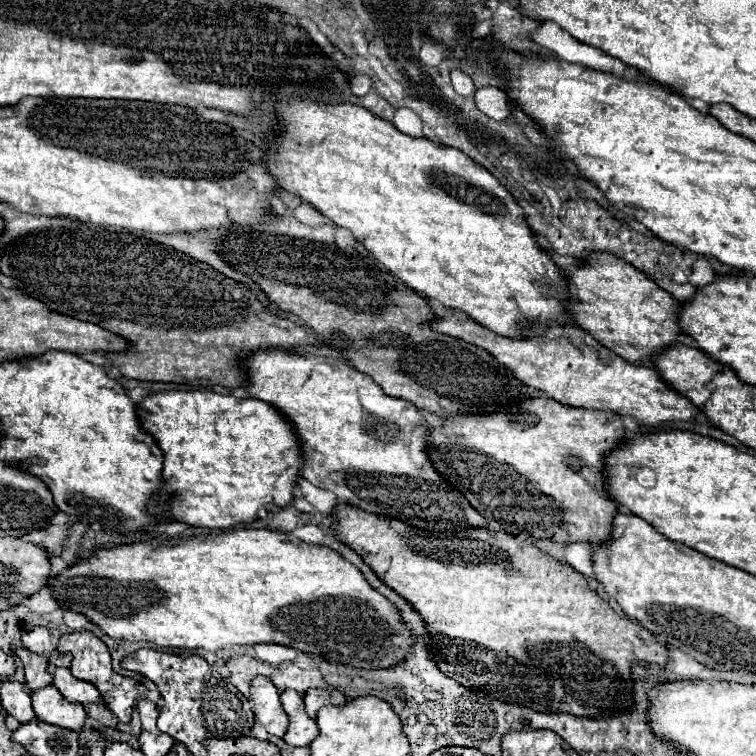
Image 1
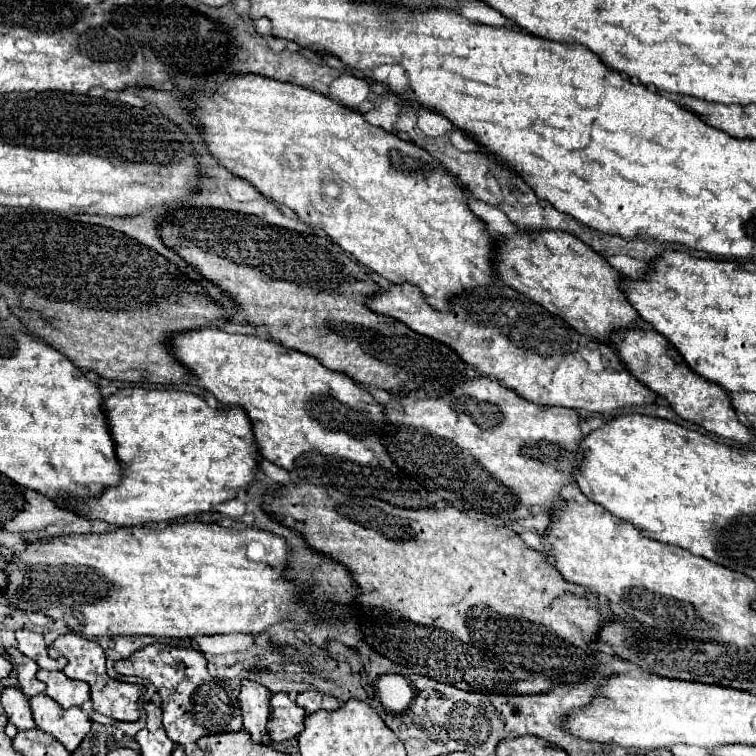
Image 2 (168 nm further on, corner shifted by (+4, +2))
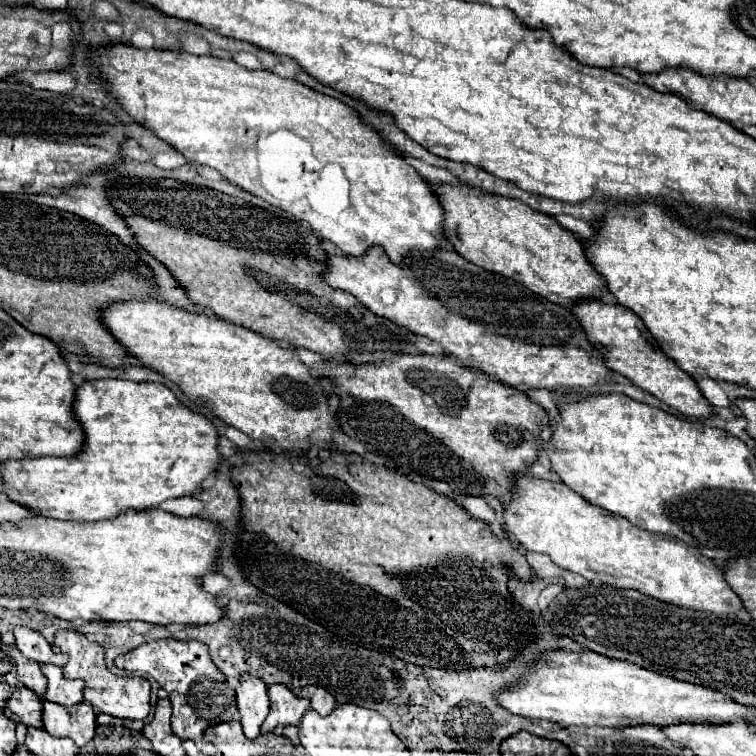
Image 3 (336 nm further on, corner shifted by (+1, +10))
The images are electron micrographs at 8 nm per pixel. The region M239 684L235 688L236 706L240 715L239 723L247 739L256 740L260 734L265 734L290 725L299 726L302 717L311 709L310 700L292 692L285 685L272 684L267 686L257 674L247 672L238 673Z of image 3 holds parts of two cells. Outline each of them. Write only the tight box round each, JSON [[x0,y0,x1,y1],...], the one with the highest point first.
[[235,673,270,740],[261,684,311,734]]

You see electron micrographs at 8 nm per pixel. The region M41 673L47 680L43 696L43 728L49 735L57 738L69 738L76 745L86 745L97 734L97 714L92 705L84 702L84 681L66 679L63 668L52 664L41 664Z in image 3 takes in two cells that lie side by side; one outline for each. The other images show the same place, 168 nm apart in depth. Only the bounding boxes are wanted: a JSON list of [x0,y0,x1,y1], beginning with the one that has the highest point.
[[41,664,84,707],[43,701,97,745]]

